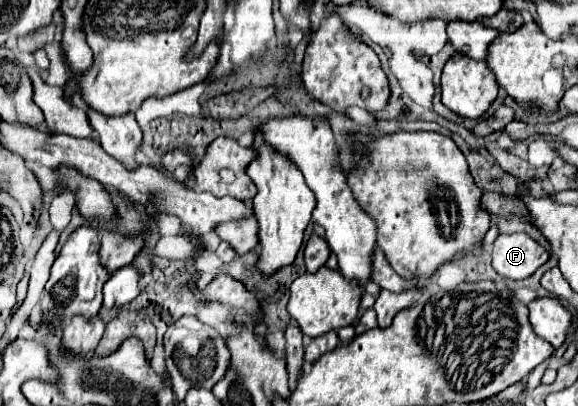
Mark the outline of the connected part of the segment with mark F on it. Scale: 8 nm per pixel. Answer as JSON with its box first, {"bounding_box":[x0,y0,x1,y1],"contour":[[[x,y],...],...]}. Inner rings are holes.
{"bounding_box":[493,234,549,280],"contour":[[[501,234],[493,244],[493,268],[509,280],[529,278],[549,252],[527,234]]]}

